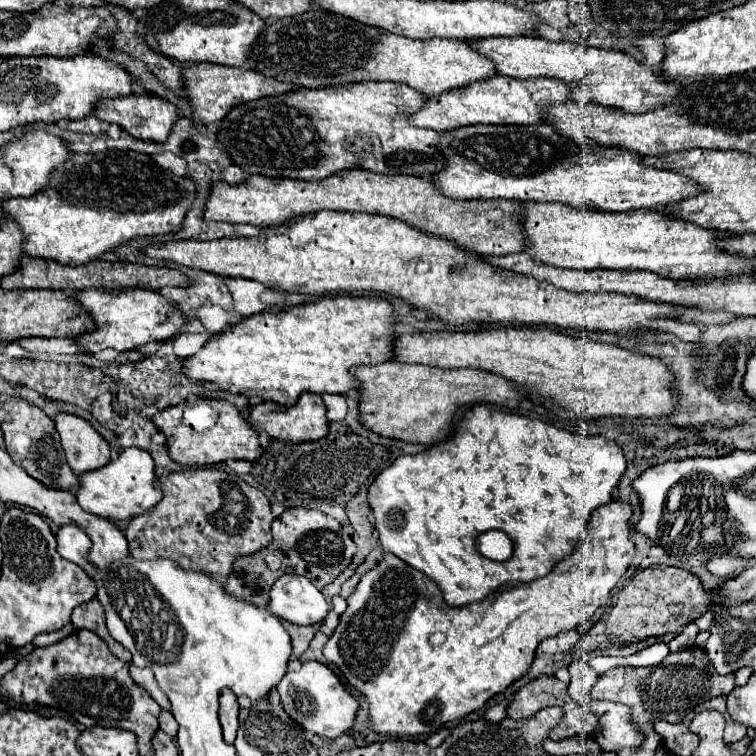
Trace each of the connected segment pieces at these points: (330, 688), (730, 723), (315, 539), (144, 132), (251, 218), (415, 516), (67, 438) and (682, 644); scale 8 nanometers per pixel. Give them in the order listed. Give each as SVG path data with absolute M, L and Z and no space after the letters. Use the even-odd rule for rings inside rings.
M306 662L298 672L288 672L276 686L286 714L298 722L304 730L310 730L322 738L338 738L354 726L358 700L340 684L338 676L320 662Z
M726 712L726 734L724 734L724 742L732 744L732 742L738 742L746 736L746 726L738 724L732 720L732 716Z
M302 506L284 510L272 522L272 534L274 534L274 540L270 546L266 546L264 550L252 556L240 556L234 562L228 582L224 586L228 594L236 596L238 600L250 602L258 608L266 606L270 586L282 574L306 576L318 590L322 590L350 564L356 552L356 544L332 516L320 510L308 510Z
M132 94L132 96L116 96L116 98L106 98L100 100L94 108L94 116L102 122L110 122L110 124L118 124L122 126L122 130L126 130L128 134L132 134L134 138L142 138L142 140L152 140L152 142L164 142L172 130L172 124L176 122L180 110L156 96L150 94Z
M340 170L320 182L306 182L306 180L290 180L290 178L266 178L266 176L250 176L240 184L226 184L214 182L210 188L210 196L204 208L206 222L230 222L230 224L252 224L252 226L278 226L292 216L318 212L324 208L342 210L342 212L366 212L366 214L382 214L396 220L402 220L426 234L446 238L456 242L456 246L464 250L474 250L482 256L504 256L512 252L524 250L524 234L520 226L520 202L510 200L454 200L442 196L434 184L426 178L416 176L386 176L386 174L372 174L366 170Z
M478 404L478 406L472 406L464 412L464 418L456 424L454 436L450 436L448 440L444 440L444 442L424 450L424 452L418 452L414 456L400 456L388 468L384 468L368 488L368 504L372 508L374 528L380 534L382 548L386 552L398 556L400 560L408 562L416 570L424 572L428 578L436 580L450 606L464 606L464 604L484 600L492 590L496 590L498 586L502 586L506 582L530 582L530 580L536 580L536 578L542 578L544 574L548 574L564 558L564 540L578 542L582 538L592 512L598 506L608 504L608 500L612 498L612 490L616 488L624 470L626 470L626 458L624 458L620 446L616 446L616 442L608 442L602 436L578 436L578 434L566 432L566 430L560 430L552 424L540 422L540 420L532 420L532 418L518 416L518 414L508 414L508 412L502 412L494 406L480 406ZM488 530L502 530L510 536L510 540L514 544L514 554L508 560L496 562L496 560L488 560L486 556L480 554L480 550L476 546L476 538Z
M58 414L56 430L60 434L68 466L76 476L102 468L110 462L108 442L86 420L72 414Z
M690 622L688 626L684 626L684 630L682 630L676 638L672 638L672 640L670 640L670 652L690 648L690 646L694 644L694 640L696 640L698 632L700 632L700 630L698 630L698 626L696 626L694 622Z

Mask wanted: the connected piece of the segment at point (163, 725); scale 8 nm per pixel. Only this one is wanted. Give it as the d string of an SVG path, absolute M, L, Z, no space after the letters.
M162 712L162 714L160 714L160 730L166 732L170 738L176 738L178 722L174 720L174 716L172 716L170 712Z

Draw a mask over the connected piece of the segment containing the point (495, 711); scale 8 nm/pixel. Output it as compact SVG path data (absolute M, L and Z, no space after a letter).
M504 700L504 702L500 702L500 704L494 704L494 706L490 706L486 712L484 712L484 720L488 720L488 722L500 722L500 720L504 720L506 716L504 716L504 710L506 710L506 704L508 704L508 700Z

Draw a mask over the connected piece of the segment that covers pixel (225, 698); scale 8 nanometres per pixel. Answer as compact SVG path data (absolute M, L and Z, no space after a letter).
M222 690L220 694L220 710L218 710L218 718L222 724L222 736L226 744L232 744L236 738L236 730L238 730L238 700L230 690Z

